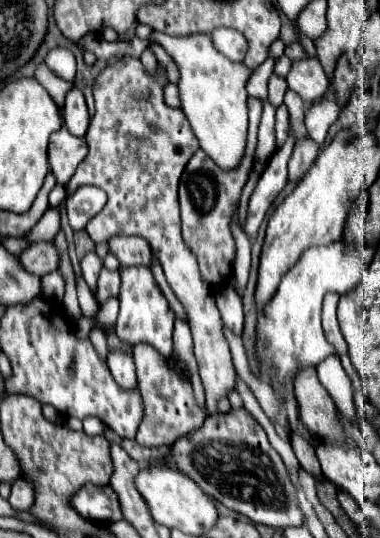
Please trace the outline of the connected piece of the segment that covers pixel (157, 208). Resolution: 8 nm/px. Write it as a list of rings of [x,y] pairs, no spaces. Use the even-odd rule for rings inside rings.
[[[121,58],[97,76],[93,90],[95,116],[85,134],[89,154],[77,166],[67,188],[93,184],[107,192],[105,208],[87,224],[87,232],[95,244],[109,240],[115,234],[135,234],[143,236],[159,256],[167,282],[187,312],[209,414],[217,414],[217,400],[227,396],[235,386],[235,368],[215,296],[209,292],[209,284],[201,278],[193,252],[181,238],[177,186],[183,168],[199,144],[183,110],[165,104],[165,84],[165,72],[159,68],[157,76],[147,74],[139,58]]]

